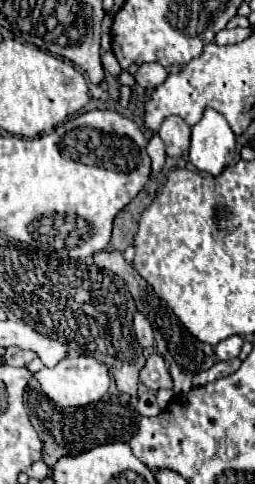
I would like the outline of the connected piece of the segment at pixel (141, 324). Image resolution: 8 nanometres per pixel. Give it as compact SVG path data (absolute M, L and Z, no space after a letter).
M140 312L134 314L134 334L136 334L136 340L138 340L138 344L142 348L150 348L152 346L152 342L154 342L152 326Z

